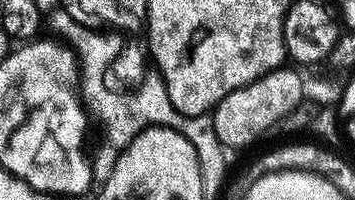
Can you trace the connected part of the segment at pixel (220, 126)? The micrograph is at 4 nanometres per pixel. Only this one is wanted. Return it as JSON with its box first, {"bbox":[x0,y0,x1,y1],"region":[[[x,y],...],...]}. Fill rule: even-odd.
{"bbox":[210,67,305,151],"region":[[[290,67],[274,69],[261,79],[225,95],[225,99],[221,99],[221,103],[217,103],[210,114],[220,143],[231,151],[241,148],[242,145],[251,145],[262,133],[269,132],[274,125],[278,126],[284,117],[297,109],[305,99],[303,96],[304,74],[298,68],[295,69]]]}

